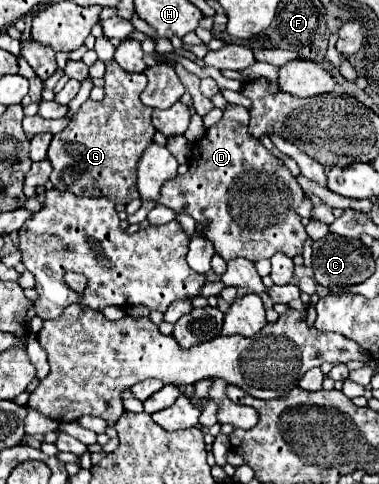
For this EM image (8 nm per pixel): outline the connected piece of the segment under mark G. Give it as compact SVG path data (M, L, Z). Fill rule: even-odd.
M115 60L107 62L103 100L85 102L73 116L71 124L53 136L49 146L47 158L53 164L51 182L57 190L75 192L85 198L105 196L123 204L139 196L135 188L135 164L155 132L151 124L151 108L139 100L145 84L145 74L125 72Z

